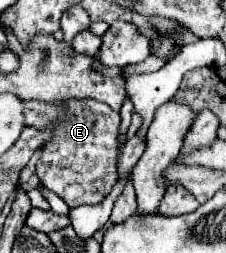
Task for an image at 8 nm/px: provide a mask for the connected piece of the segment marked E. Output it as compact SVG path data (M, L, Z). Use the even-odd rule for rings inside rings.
M28 101L26 105L30 125L50 125L58 121L54 137L44 145L36 165L40 183L64 199L68 207L102 203L118 179L116 155L120 115L100 101L68 101L62 105Z

